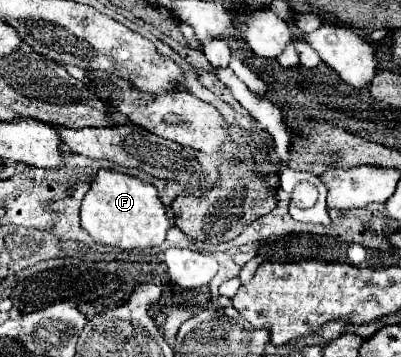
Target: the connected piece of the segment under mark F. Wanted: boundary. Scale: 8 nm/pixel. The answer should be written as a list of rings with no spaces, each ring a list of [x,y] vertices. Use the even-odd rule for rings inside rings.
[[[100,169],[90,183],[90,191],[82,201],[82,227],[94,241],[120,249],[156,247],[166,239],[166,231],[172,227],[172,219],[162,205],[158,191],[152,183],[138,177],[118,173],[112,169]]]

